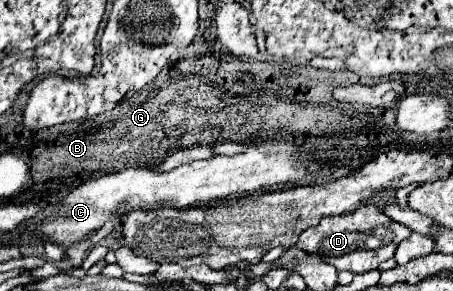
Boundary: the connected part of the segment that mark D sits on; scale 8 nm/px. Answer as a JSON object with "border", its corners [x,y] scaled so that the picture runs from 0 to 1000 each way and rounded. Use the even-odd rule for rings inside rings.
{"border":[[[799,701],[781,729],[715,746],[698,780],[680,784],[662,804],[653,849],[680,873],[702,873],[742,928],[799,942],[812,928],[830,928],[834,907],[865,887],[874,845],[905,804],[905,784],[857,749],[834,708]]]}

